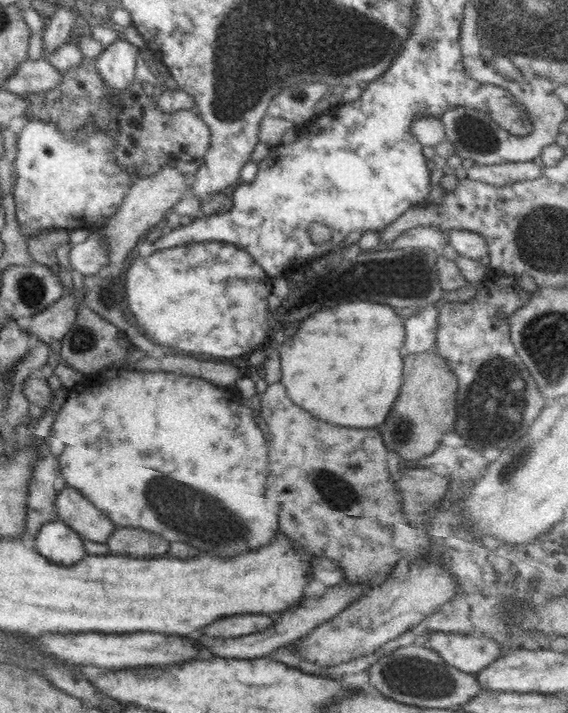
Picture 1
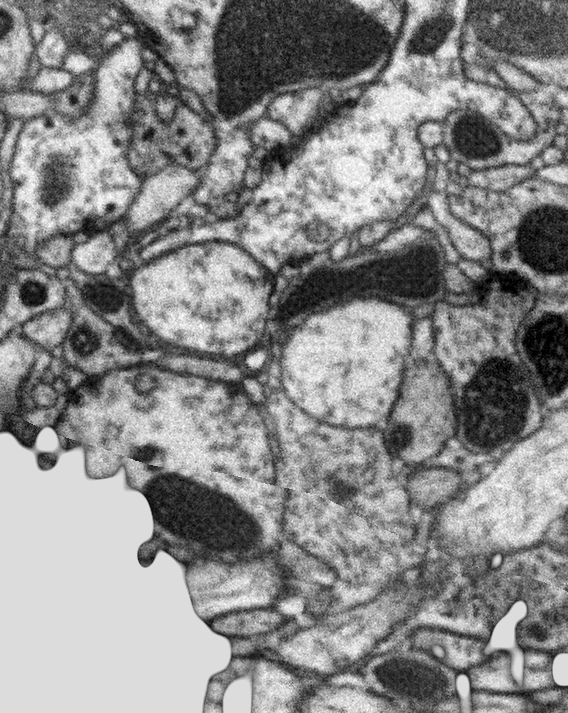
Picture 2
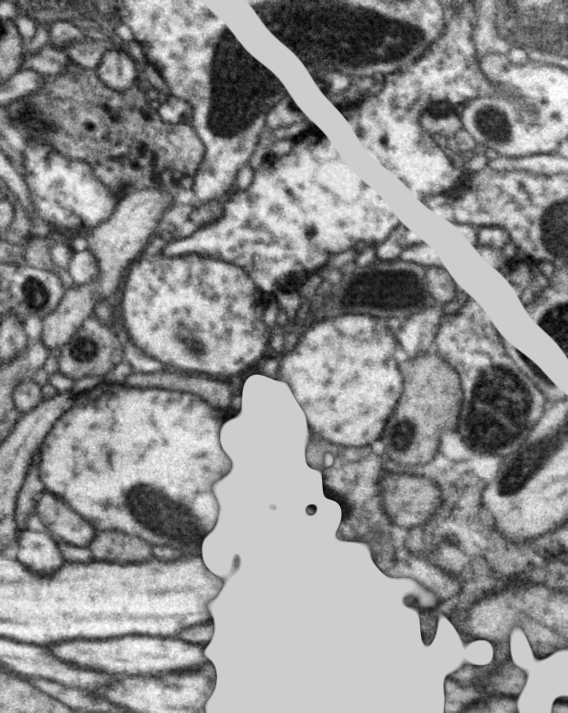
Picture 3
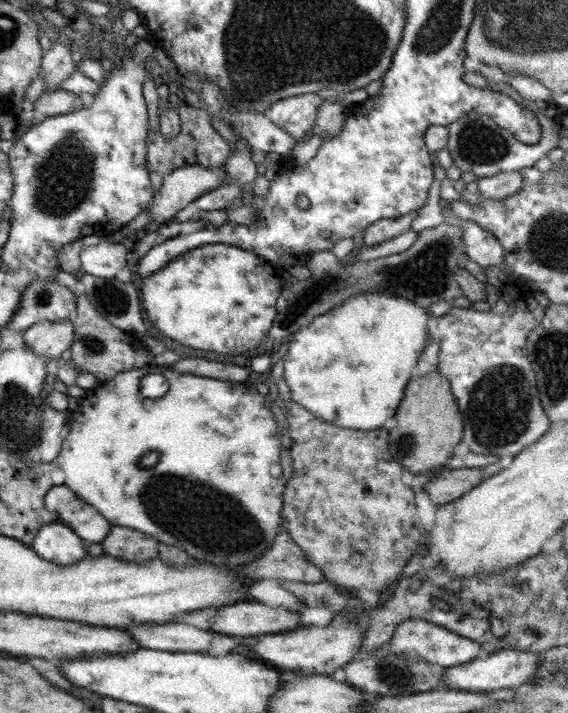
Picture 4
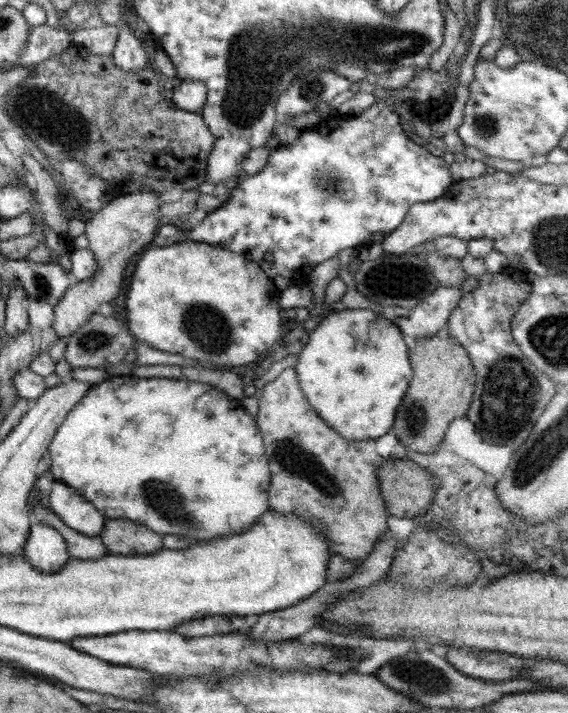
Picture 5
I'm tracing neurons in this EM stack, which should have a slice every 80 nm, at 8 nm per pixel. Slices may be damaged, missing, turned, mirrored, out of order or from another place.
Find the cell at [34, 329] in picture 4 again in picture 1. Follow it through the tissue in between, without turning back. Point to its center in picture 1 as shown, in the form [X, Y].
[49, 325]

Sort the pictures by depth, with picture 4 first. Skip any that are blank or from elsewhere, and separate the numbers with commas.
4, 2, 1, 3, 5

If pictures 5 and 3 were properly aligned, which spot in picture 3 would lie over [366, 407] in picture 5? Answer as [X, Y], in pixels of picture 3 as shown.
[354, 417]

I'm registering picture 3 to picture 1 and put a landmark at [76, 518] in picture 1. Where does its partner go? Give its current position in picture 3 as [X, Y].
[57, 524]

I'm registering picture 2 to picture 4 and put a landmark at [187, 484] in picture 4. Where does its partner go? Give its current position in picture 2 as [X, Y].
[194, 487]

